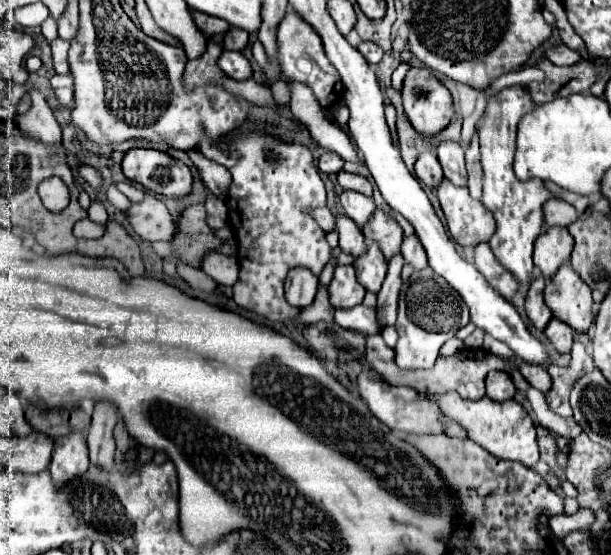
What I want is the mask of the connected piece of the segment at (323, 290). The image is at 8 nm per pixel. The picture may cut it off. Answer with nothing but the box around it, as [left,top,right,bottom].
[296,286,334,324]

